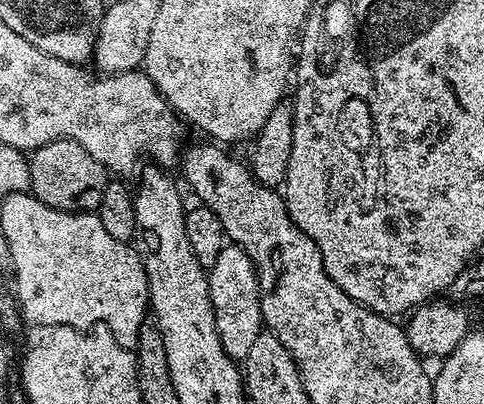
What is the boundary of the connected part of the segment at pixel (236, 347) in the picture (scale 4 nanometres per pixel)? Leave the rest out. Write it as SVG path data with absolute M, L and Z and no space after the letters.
M235 244L225 245L207 271L208 295L214 308L214 324L218 328L218 340L232 358L242 360L250 352L254 340L262 332L264 317L260 311L260 285L256 279L256 266L250 256Z

